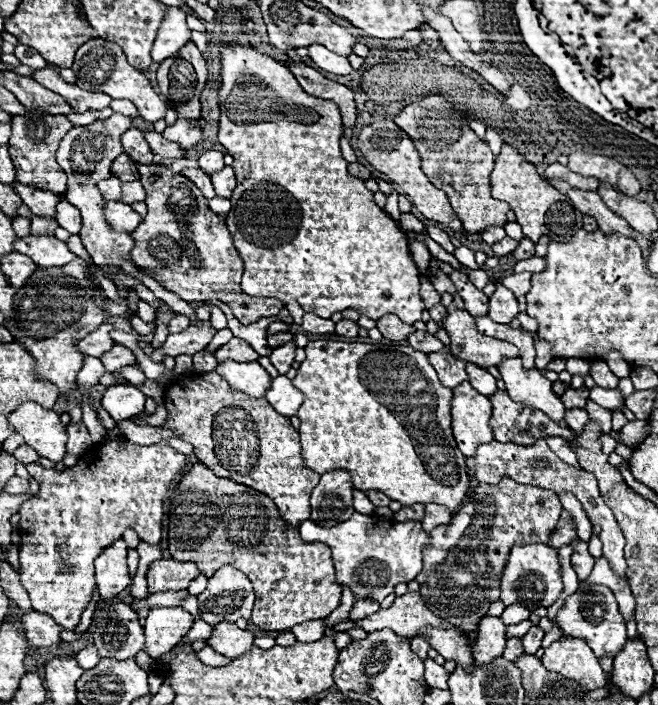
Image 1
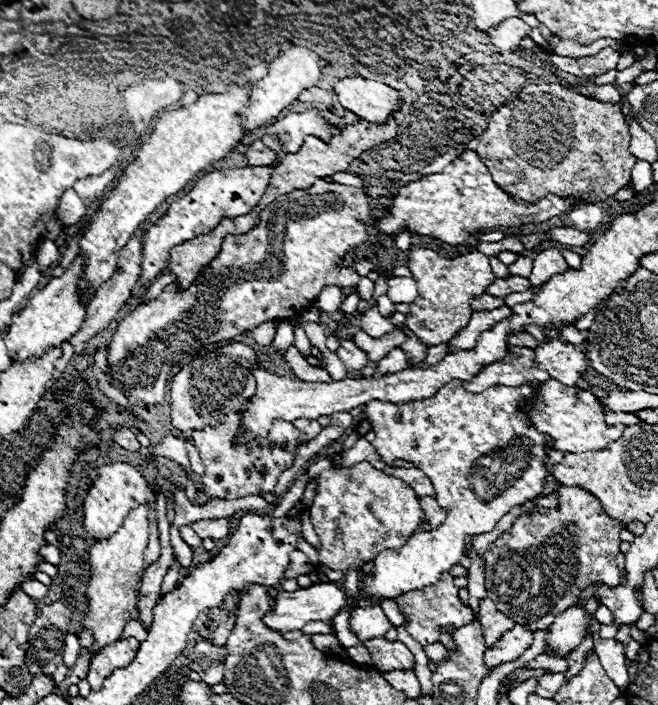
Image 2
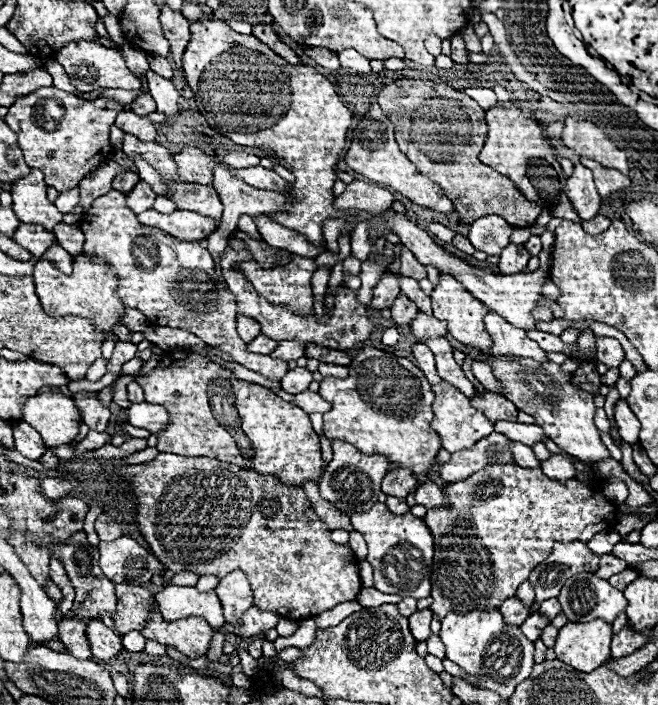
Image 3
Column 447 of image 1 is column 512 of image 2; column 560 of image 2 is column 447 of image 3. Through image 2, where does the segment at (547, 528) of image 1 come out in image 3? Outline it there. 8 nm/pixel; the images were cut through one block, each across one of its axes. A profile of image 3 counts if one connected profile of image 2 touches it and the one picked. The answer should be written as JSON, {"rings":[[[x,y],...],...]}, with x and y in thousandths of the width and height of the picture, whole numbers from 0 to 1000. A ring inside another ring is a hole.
{"rings":[[[775,655],[775,658],[742,658],[739,664],[733,664],[729,670],[717,672],[714,678],[675,689],[672,698],[675,698],[675,718],[650,723],[647,732],[644,732],[644,740],[647,740],[650,752],[660,757],[660,806],[657,806],[657,848],[660,848],[660,857],[653,860],[653,865],[660,871],[666,871],[669,877],[675,877],[681,868],[708,871],[708,868],[714,868],[720,862],[754,862],[754,860],[760,860],[769,848],[784,845],[787,831],[793,826],[799,826],[805,811],[809,811],[809,806],[815,806],[815,800],[821,800],[821,794],[827,794],[827,789],[833,789],[833,783],[839,783],[842,769],[854,769],[854,772],[866,772],[869,766],[894,769],[906,755],[924,752],[918,746],[930,746],[939,738],[939,718],[930,715],[930,709],[912,704],[912,681],[906,681],[906,675],[894,687],[881,684],[875,678],[866,678],[866,681],[860,681],[854,687],[848,681],[830,678],[821,664],[793,664],[784,655]]]}

